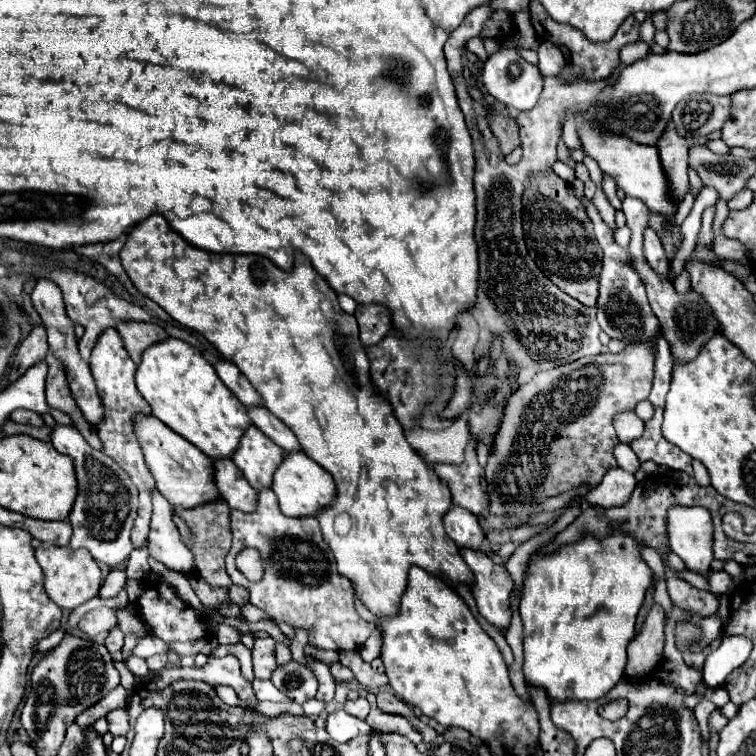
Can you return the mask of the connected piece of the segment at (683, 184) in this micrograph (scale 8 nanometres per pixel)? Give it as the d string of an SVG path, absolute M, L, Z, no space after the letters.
M669 123L667 131L661 135L657 147L659 147L659 157L663 161L663 169L669 177L669 181L671 181L673 195L683 199L683 195L687 191L687 185L689 185L689 179L687 179L687 151L689 151L689 145L685 143L685 137L681 137L675 131L675 125Z

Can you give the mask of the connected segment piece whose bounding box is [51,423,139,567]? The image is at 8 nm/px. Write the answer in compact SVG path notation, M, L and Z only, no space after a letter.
M57 423L51 429L51 443L59 453L73 457L79 481L79 495L69 515L69 523L73 525L73 537L69 547L71 549L85 547L87 551L91 551L97 563L105 563L109 567L125 563L129 553L133 551L129 533L133 529L139 505L135 485L111 457L107 457L103 451L91 449L83 439L83 435L73 425Z

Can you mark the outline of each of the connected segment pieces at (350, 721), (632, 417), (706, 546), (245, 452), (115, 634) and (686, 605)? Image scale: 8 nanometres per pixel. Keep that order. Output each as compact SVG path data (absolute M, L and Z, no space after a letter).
M335 711L327 717L327 733L335 739L335 741L349 741L349 739L355 739L359 735L367 735L371 737L373 735L373 729L363 721L363 719L357 719L345 711Z
M633 411L619 413L613 425L617 429L617 437L621 443L629 443L631 439L639 439L643 435L643 421Z
M673 507L667 515L671 551L677 553L691 573L705 575L711 569L713 523L705 507Z
M249 425L231 459L241 469L245 479L255 489L261 489L271 487L273 471L283 459L283 449L279 449L279 445L265 437L255 425Z
M113 627L105 639L105 647L107 647L109 653L114 654L117 651L121 651L123 647L123 631L119 627Z
M667 569L667 591L669 591L669 597L675 607L679 607L687 613L693 613L693 615L709 617L709 615L715 614L719 607L717 596L691 587L683 579L679 579L675 575L675 571L671 571L671 569Z

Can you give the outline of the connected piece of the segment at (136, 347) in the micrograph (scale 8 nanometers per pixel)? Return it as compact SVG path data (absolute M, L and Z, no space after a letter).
M123 321L123 325L117 325L115 327L125 343L125 349L129 353L129 357L139 365L139 359L141 359L141 353L157 343L157 341L163 341L167 339L167 333L163 327L155 325L155 323L137 323L137 321Z

